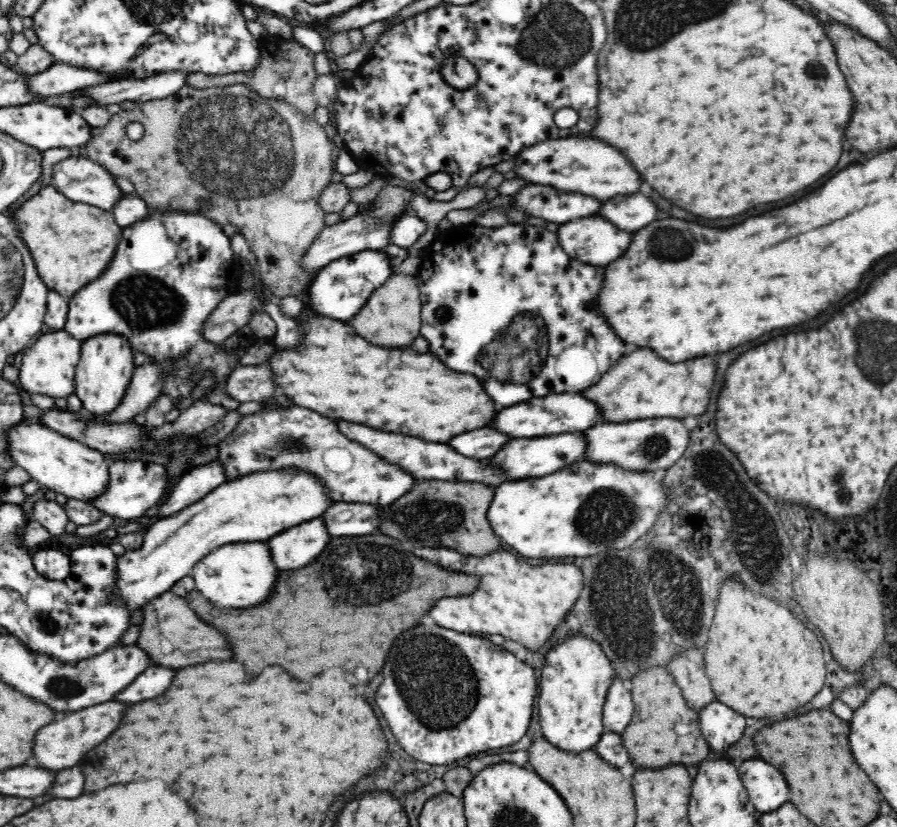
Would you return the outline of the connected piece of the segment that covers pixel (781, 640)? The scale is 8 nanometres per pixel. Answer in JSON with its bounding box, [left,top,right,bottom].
[702,582,826,720]

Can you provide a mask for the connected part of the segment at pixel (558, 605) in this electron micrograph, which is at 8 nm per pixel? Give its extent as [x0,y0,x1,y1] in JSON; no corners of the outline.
[416,548,584,652]

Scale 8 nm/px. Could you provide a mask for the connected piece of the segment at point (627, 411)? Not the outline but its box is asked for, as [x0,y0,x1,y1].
[586,348,718,422]

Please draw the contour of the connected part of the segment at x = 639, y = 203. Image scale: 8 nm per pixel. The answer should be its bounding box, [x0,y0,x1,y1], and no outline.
[602,194,660,230]

